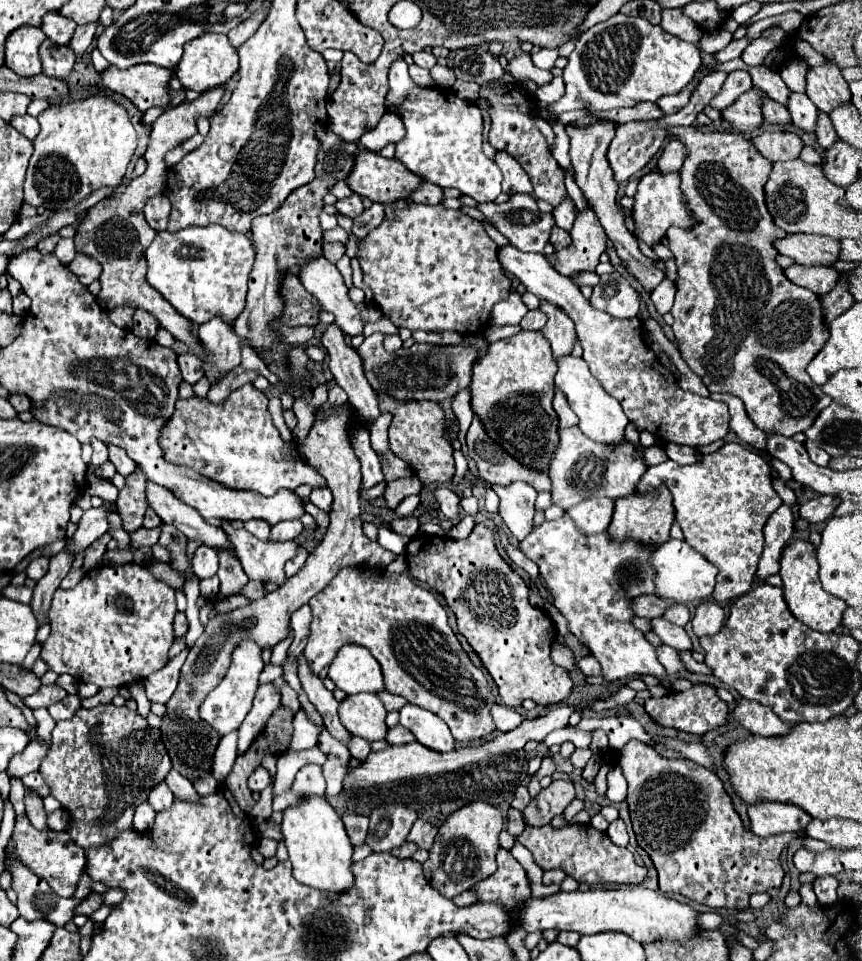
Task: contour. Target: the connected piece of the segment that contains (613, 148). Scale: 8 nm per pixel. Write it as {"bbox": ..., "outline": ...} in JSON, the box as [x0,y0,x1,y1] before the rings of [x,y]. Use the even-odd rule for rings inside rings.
{"bbox":[607,121,665,183],"outline":[[[629,121],[617,125],[607,151],[613,179],[625,183],[631,175],[641,171],[659,153],[663,141],[665,135],[657,131],[657,121]]]}

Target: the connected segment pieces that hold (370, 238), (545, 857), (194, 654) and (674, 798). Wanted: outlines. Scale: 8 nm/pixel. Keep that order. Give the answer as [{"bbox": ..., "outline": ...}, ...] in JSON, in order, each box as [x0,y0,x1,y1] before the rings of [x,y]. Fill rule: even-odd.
[{"bbox":[357,203,511,335],"outline":[[[409,203],[405,209],[385,205],[383,223],[369,231],[357,245],[357,259],[363,269],[363,281],[373,289],[377,307],[397,327],[411,331],[455,331],[461,335],[479,333],[487,327],[495,303],[511,293],[511,281],[501,271],[497,245],[487,235],[481,221],[465,215],[461,209],[445,209],[443,205]]]},{"bbox":[517,825,647,885],"outline":[[[551,825],[527,827],[523,833],[517,835],[517,841],[533,853],[535,863],[543,871],[563,869],[567,875],[571,875],[579,883],[631,885],[631,883],[641,883],[647,873],[645,867],[637,867],[629,849],[613,845],[605,833],[593,829],[591,825],[567,825],[561,829],[555,829]]]},{"bbox":[161,405,397,777],"outline":[[[347,405],[331,409],[325,421],[313,423],[313,429],[309,431],[307,439],[299,445],[299,451],[303,459],[321,471],[321,475],[327,479],[327,487],[333,493],[333,511],[331,511],[331,525],[327,527],[327,533],[323,541],[315,547],[315,551],[309,555],[305,567],[287,579],[277,591],[267,593],[265,597],[245,605],[237,607],[235,611],[215,615],[209,619],[203,635],[195,641],[195,645],[189,649],[187,661],[181,669],[177,691],[173,693],[173,699],[167,703],[167,715],[163,717],[161,735],[163,743],[169,751],[173,767],[185,775],[185,777],[205,777],[211,771],[211,759],[213,751],[219,743],[219,735],[213,735],[205,723],[201,723],[197,711],[201,703],[205,701],[207,693],[221,683],[225,677],[225,671],[231,665],[233,651],[241,645],[245,639],[253,639],[261,649],[275,647],[279,641],[283,641],[289,635],[289,617],[293,611],[297,611],[303,603],[307,603],[315,593],[319,593],[335,575],[339,569],[347,565],[357,567],[377,567],[385,569],[391,561],[395,561],[397,555],[383,549],[379,543],[369,541],[363,535],[363,519],[361,519],[361,497],[359,491],[349,491],[349,481],[345,481],[345,447],[333,447],[333,441],[339,441],[339,433],[345,431],[345,415]]]},{"bbox":[609,741,795,909],"outline":[[[629,741],[619,751],[609,751],[611,763],[619,765],[623,777],[629,783],[627,807],[637,837],[637,845],[651,857],[657,875],[659,889],[663,893],[677,893],[695,903],[707,905],[711,909],[749,909],[749,895],[761,893],[771,887],[781,887],[783,867],[779,863],[781,851],[795,839],[793,833],[779,833],[771,837],[757,837],[747,831],[733,809],[733,801],[725,791],[721,779],[691,761],[673,761],[655,753],[639,741]]]}]

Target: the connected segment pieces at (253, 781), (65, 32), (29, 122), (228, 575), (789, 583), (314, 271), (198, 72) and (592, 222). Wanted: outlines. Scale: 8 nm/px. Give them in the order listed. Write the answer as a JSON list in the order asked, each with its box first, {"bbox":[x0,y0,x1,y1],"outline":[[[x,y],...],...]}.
[{"bbox":[247,767,269,792],"outline":[[[257,767],[257,769],[249,775],[247,785],[249,785],[251,791],[261,792],[265,789],[265,787],[269,785],[269,773],[267,773],[267,769],[265,769],[265,767]]]},{"bbox":[41,13,77,45],"outline":[[[49,13],[49,15],[45,15],[41,29],[43,29],[43,33],[45,33],[49,39],[53,39],[55,43],[67,45],[67,43],[71,41],[71,37],[73,37],[75,27],[77,27],[77,25],[75,25],[71,19],[61,17],[59,13]]]},{"bbox":[11,115,39,141],"outline":[[[31,115],[17,117],[17,119],[13,119],[11,125],[13,125],[21,135],[25,135],[29,141],[33,141],[33,139],[37,137],[37,133],[39,133],[39,123],[37,123],[37,119],[33,119]]]},{"bbox":[217,549,249,599],"outline":[[[217,549],[219,555],[219,571],[217,577],[221,581],[221,589],[219,589],[219,599],[229,597],[231,593],[235,593],[237,589],[241,589],[249,579],[243,571],[243,567],[239,565],[237,559],[233,559],[233,555],[227,549]]]},{"bbox":[779,541,845,633],"outline":[[[791,541],[781,557],[781,571],[779,571],[781,579],[783,579],[783,599],[789,607],[789,611],[807,627],[811,627],[813,631],[821,631],[821,633],[831,633],[839,623],[841,623],[841,615],[845,611],[845,603],[841,603],[841,599],[829,595],[827,591],[823,591],[821,581],[819,581],[819,563],[817,563],[817,553],[815,547],[809,541]]]},{"bbox":[299,255,365,337],"outline":[[[321,255],[301,269],[299,279],[305,289],[317,297],[321,307],[335,315],[335,323],[341,327],[343,333],[351,337],[363,335],[365,321],[355,303],[349,299],[343,277],[335,265],[331,265]]]},{"bbox":[175,33,239,93],"outline":[[[205,33],[201,37],[185,43],[183,59],[177,65],[175,75],[177,75],[177,79],[181,81],[181,85],[185,89],[193,89],[197,93],[205,93],[209,89],[225,85],[237,73],[237,69],[239,69],[237,51],[229,43],[227,35],[223,35],[223,33]]]},{"bbox":[555,207,605,277],"outline":[[[591,207],[581,211],[571,229],[571,245],[555,251],[555,269],[565,277],[575,277],[585,271],[595,271],[599,257],[605,251],[605,231],[597,223]]]}]

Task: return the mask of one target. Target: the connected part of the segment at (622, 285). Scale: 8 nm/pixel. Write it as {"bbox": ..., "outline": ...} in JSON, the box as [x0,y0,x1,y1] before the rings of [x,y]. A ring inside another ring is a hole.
{"bbox":[589,273,639,319],"outline":[[[609,273],[609,275],[601,275],[601,281],[593,287],[593,295],[589,297],[591,305],[599,311],[607,311],[609,315],[613,317],[619,317],[619,319],[631,319],[637,315],[639,311],[639,295],[637,291],[629,285],[629,281],[619,275],[619,273]]]}

